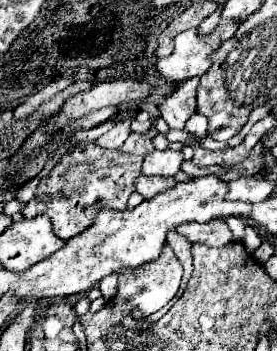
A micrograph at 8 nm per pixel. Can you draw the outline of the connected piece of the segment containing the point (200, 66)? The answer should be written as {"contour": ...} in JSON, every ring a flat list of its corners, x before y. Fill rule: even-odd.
{"contour":[[225,19,209,35,199,35,199,29,197,27,183,31,181,35,175,37,175,51,169,57,165,57,165,59,157,59,157,65,155,67,157,67,159,75,165,81,177,81,177,83,179,81,185,81,185,79,191,79,195,75,203,75,211,67,211,55,221,47,223,41,231,39,237,33,239,25,241,25,241,19]]}

